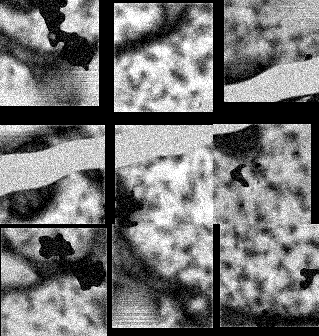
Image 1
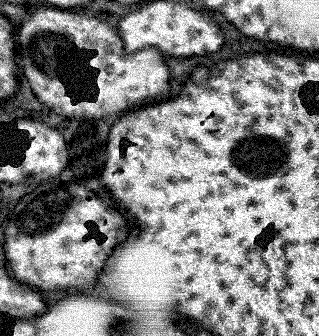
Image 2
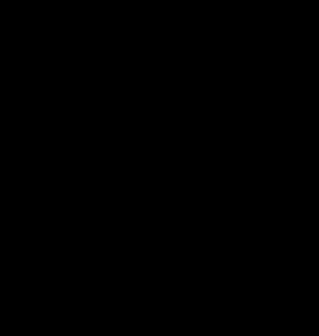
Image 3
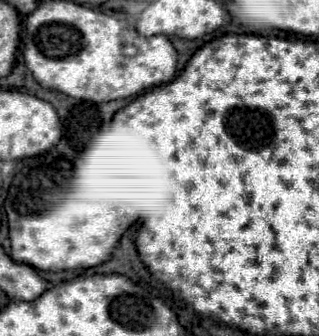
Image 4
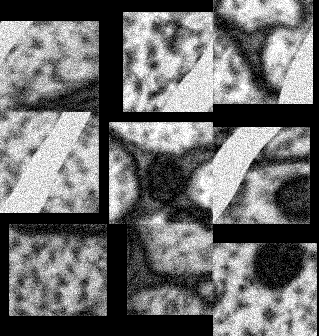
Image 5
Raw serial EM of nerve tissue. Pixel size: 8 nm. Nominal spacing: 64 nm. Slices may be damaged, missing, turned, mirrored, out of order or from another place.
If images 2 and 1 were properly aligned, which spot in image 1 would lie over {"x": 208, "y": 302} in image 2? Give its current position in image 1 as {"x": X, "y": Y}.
{"x": 204, "y": 270}

